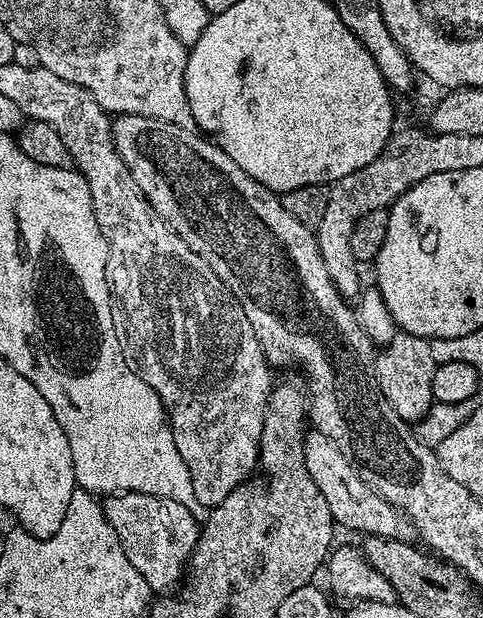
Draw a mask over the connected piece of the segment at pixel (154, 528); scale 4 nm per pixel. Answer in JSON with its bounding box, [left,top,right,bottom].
[102,491,201,593]

